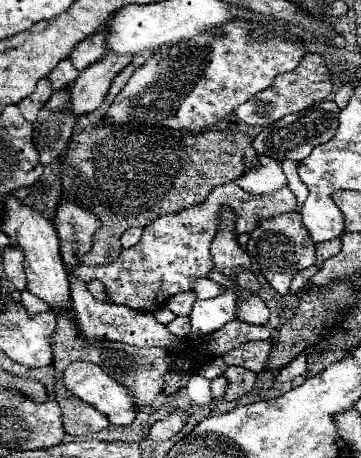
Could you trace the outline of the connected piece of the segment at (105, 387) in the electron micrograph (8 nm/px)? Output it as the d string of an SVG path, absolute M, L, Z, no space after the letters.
M72 363L64 371L64 385L82 401L108 415L114 425L128 425L136 417L132 397L94 363Z

